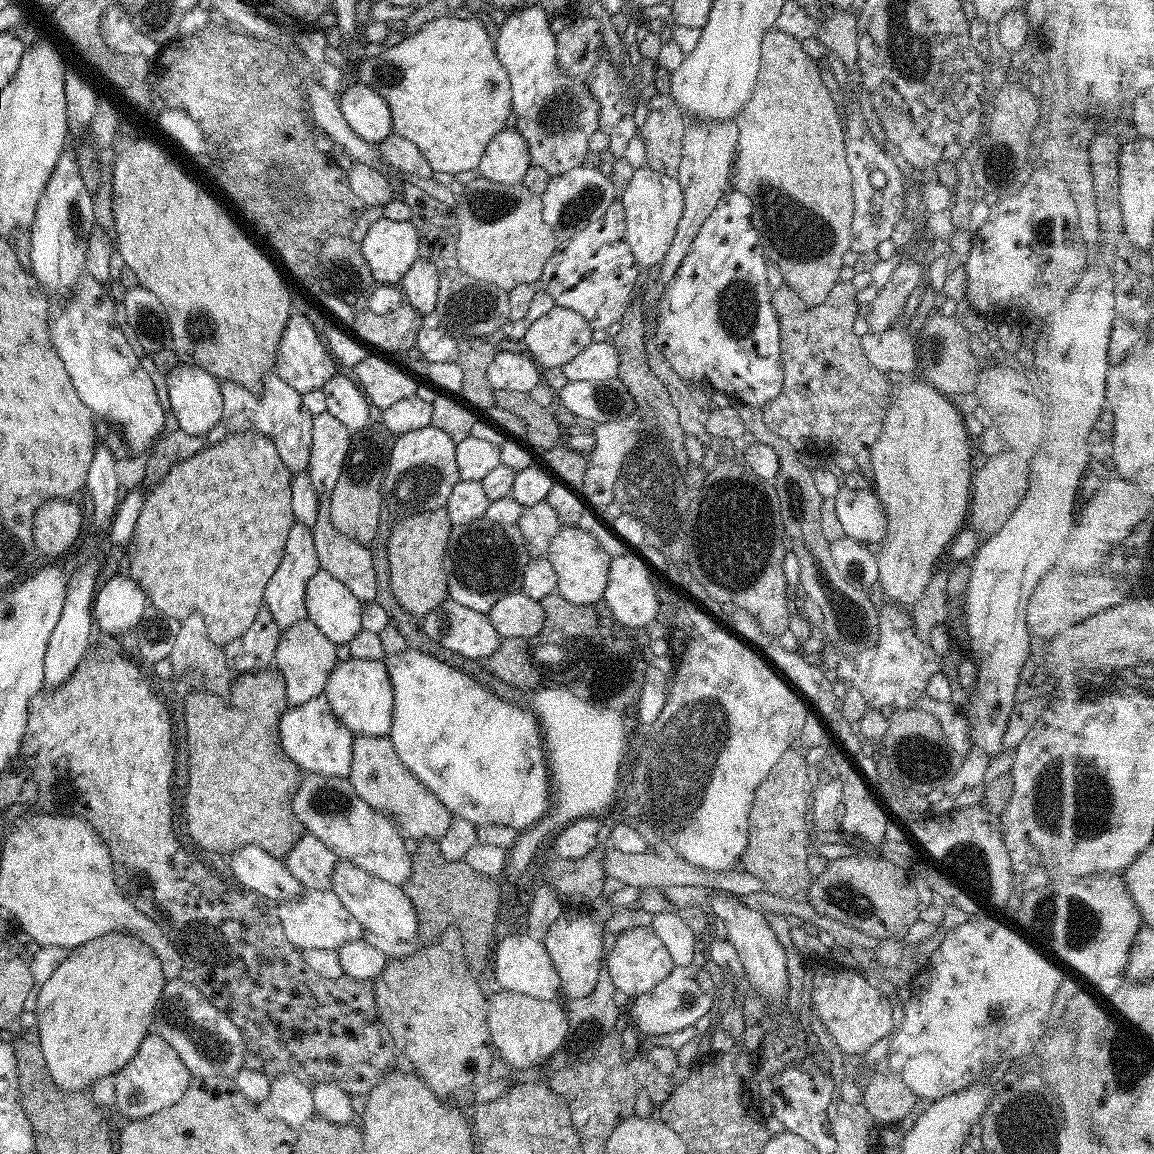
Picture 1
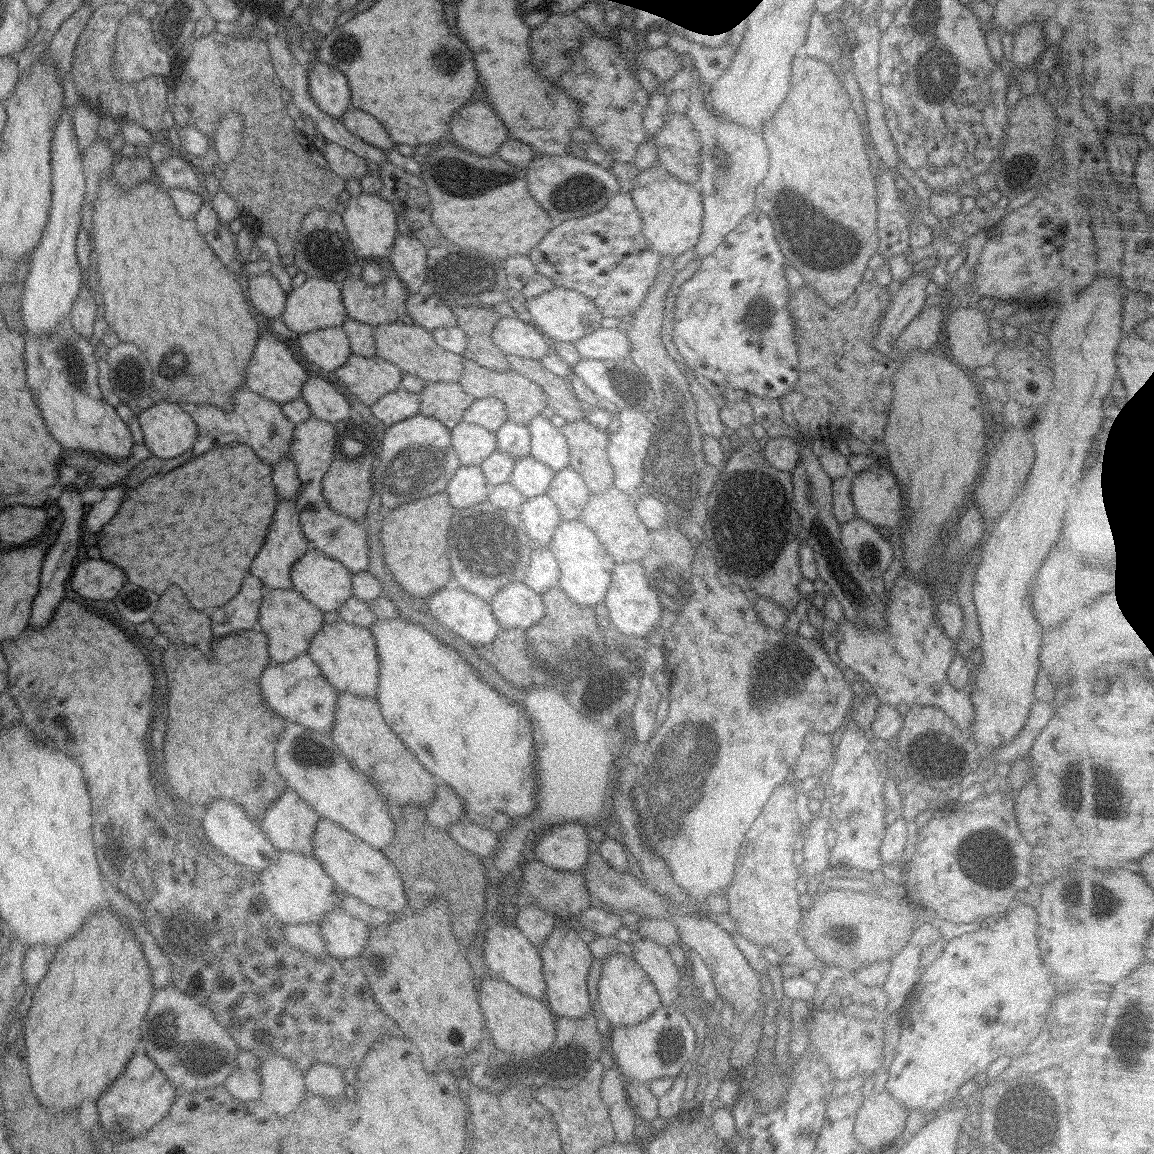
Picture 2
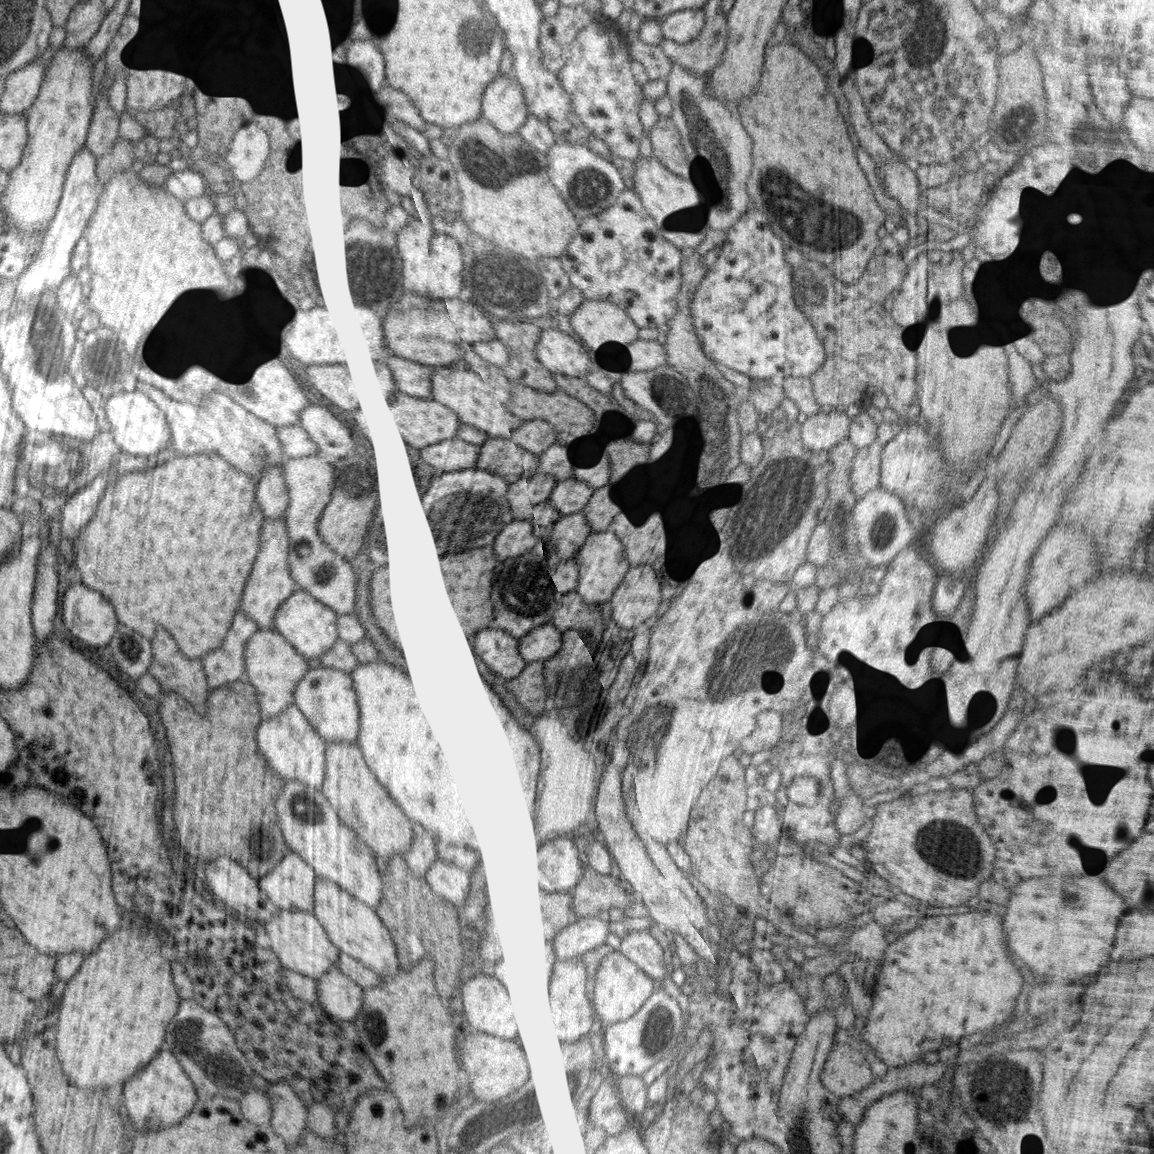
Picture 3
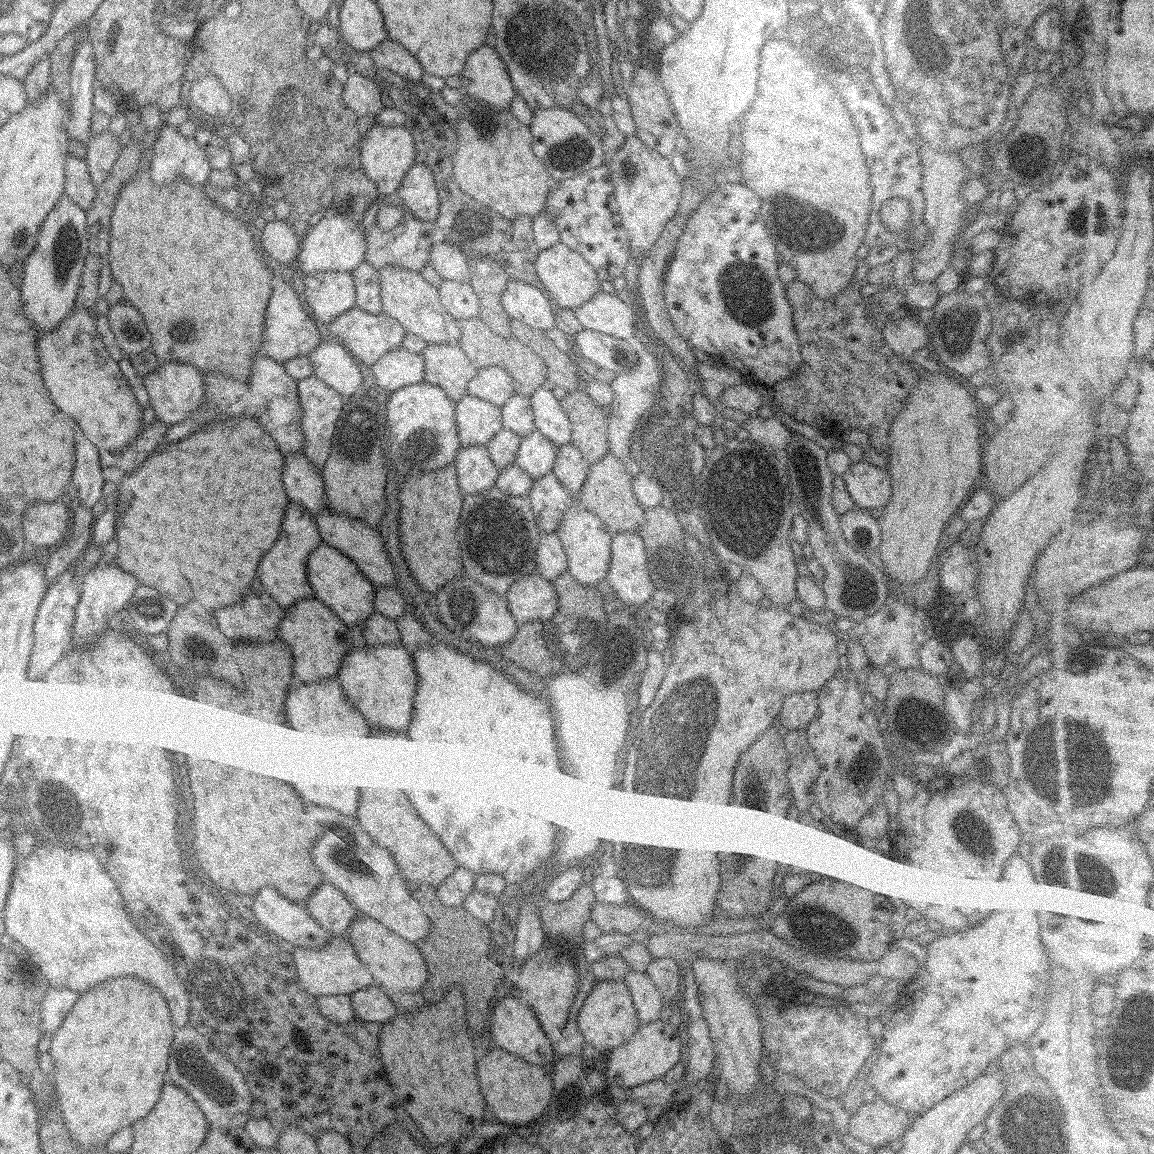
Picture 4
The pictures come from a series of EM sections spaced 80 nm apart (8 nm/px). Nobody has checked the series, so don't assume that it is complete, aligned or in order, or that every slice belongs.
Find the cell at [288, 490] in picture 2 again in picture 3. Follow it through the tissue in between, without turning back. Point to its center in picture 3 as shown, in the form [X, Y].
[272, 493]

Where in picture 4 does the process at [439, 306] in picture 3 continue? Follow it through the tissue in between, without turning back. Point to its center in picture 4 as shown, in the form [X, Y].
[408, 246]

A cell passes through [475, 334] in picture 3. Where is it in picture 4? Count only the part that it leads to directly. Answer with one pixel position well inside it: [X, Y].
[451, 262]

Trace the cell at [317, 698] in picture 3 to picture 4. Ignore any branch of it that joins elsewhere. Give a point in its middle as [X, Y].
[381, 683]

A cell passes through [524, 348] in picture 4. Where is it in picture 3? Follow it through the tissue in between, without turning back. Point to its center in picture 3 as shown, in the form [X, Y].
[574, 420]

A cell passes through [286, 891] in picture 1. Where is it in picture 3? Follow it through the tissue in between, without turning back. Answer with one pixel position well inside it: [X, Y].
[235, 890]

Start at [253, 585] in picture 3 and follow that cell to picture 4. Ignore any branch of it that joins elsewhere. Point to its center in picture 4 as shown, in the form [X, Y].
[283, 572]

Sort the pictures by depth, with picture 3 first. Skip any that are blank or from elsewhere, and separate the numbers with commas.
3, 2, 1, 4

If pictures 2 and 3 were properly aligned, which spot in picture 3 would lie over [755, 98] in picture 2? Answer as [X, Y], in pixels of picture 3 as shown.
[734, 94]

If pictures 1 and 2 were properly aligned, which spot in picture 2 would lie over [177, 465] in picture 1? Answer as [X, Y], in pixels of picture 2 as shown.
[152, 484]

